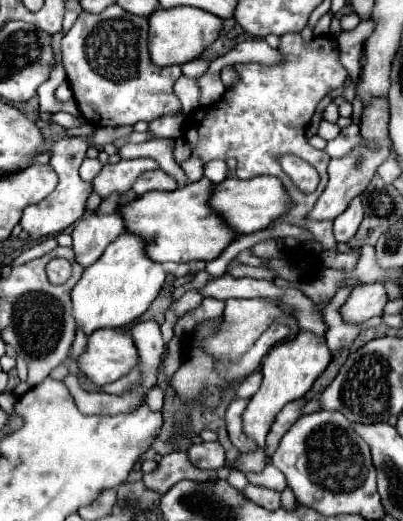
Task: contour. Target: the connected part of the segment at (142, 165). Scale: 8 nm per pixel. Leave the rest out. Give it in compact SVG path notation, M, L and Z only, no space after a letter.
M139 157L131 161L121 159L115 165L107 163L99 173L99 183L93 183L93 193L97 193L101 199L105 199L113 191L127 193L137 177L151 169L159 169L159 163L149 157Z

